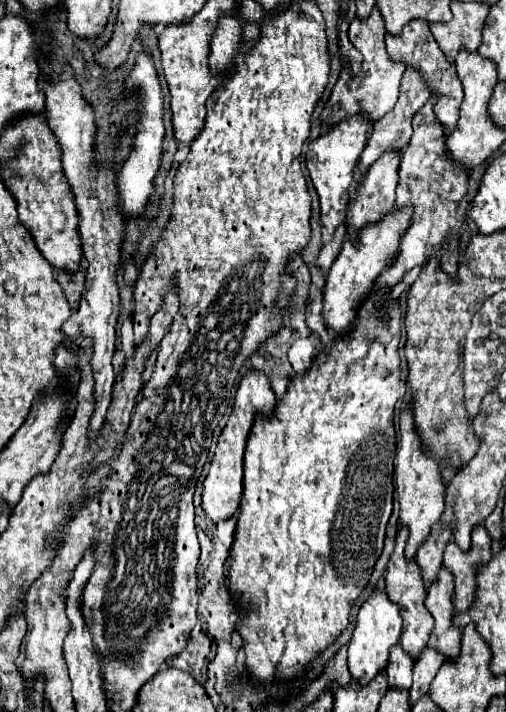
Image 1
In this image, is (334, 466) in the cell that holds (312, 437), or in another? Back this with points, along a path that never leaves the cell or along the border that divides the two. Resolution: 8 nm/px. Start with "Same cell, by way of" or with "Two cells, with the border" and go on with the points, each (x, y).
Same cell, by way of (332, 446)

